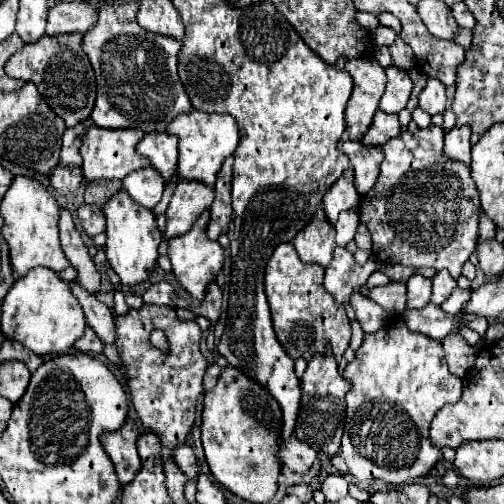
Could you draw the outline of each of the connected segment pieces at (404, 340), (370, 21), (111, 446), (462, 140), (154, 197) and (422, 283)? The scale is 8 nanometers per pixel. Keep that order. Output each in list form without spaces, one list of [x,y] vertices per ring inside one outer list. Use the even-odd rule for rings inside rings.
[[[392,319],[376,333],[364,337],[354,361],[346,365],[344,377],[352,387],[346,393],[346,425],[340,451],[346,459],[348,473],[356,481],[372,481],[378,477],[392,485],[404,485],[408,479],[426,475],[438,461],[442,461],[442,451],[432,445],[428,427],[442,405],[456,403],[462,397],[464,383],[448,371],[440,341],[414,333],[404,325],[404,321]]]
[[[360,11],[356,15],[356,21],[360,21],[360,25],[364,25],[364,29],[370,29],[370,31],[374,31],[380,25],[378,17],[374,13],[366,13],[366,11]]]
[[[126,419],[126,423],[118,431],[106,431],[100,435],[100,443],[110,455],[120,483],[132,481],[132,477],[140,469],[140,457],[136,453],[138,435],[140,431],[132,419]]]
[[[466,125],[446,131],[446,137],[444,137],[444,153],[446,153],[446,157],[462,161],[464,165],[470,165],[472,163],[470,149],[472,149],[472,145],[470,145],[470,129]]]
[[[144,167],[124,177],[122,187],[128,189],[130,197],[136,203],[140,203],[146,209],[154,209],[154,205],[160,201],[164,191],[164,177],[156,169]]]
[[[414,273],[408,281],[408,295],[406,295],[406,309],[422,309],[430,303],[432,297],[432,281],[420,273]]]

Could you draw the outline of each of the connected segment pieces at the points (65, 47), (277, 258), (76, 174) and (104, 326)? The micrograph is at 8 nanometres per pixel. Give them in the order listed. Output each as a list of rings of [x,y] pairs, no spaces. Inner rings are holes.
[[[62,33],[62,35],[44,35],[36,43],[26,43],[22,51],[14,53],[6,63],[8,77],[32,81],[44,101],[52,111],[64,119],[68,127],[74,127],[90,117],[96,99],[96,79],[92,65],[82,49],[82,33]]]
[[[280,243],[266,265],[264,287],[270,303],[274,331],[292,359],[310,359],[316,353],[324,353],[326,345],[332,343],[332,353],[340,361],[348,347],[350,319],[346,317],[346,311],[336,303],[336,299],[324,289],[322,279],[324,267],[300,261],[292,243]]]
[[[58,165],[52,175],[50,175],[50,183],[54,189],[58,189],[60,193],[70,193],[76,191],[82,183],[82,173],[80,167],[70,167],[70,165]]]
[[[76,279],[68,283],[74,297],[80,301],[84,315],[86,315],[86,323],[96,331],[96,335],[104,341],[104,343],[114,343],[114,317],[112,311],[98,301],[88,289],[84,289]]]

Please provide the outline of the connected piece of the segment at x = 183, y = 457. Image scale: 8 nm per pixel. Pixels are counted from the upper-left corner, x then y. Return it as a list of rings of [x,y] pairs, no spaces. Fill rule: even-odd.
[[[185,443],[176,447],[174,450],[174,461],[176,461],[176,464],[182,469],[188,479],[196,478],[198,465],[196,465],[196,456],[189,445]]]

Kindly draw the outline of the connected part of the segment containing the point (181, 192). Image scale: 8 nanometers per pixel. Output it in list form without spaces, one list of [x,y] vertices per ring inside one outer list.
[[[180,179],[166,209],[166,237],[170,239],[180,233],[186,233],[196,221],[196,217],[204,209],[210,209],[212,197],[214,189],[202,185],[202,181]]]

